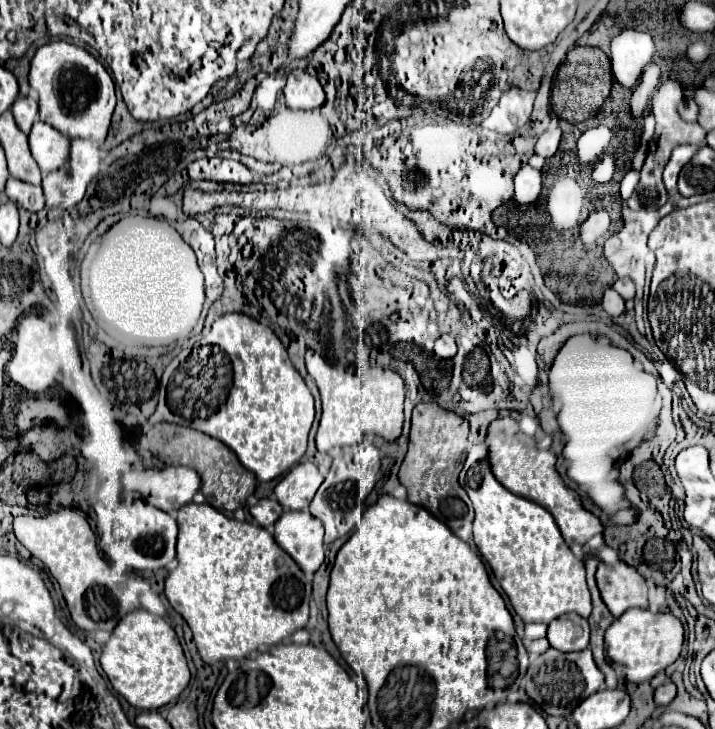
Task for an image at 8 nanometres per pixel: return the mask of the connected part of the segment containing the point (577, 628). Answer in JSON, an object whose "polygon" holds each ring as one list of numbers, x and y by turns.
{"polygon":[[564,614,548,624,548,642,560,652,580,652,588,646,588,640,590,626,582,616]]}

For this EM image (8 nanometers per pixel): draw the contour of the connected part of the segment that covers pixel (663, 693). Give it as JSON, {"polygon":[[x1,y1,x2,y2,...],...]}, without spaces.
{"polygon":[[666,682,660,688,654,690,654,700,658,706,668,706,676,696,676,684,674,682]]}

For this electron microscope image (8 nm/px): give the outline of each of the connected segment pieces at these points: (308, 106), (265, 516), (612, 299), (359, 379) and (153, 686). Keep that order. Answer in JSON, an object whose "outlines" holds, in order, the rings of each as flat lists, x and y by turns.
{"outlines":[[[292,70,284,86,284,96,288,108,294,110,312,110,322,106,324,88,318,78,310,76,306,70]],[[262,498,258,500,256,506,250,508,250,514,254,516,254,520,264,526,264,528,270,528,282,514,282,506,278,504,278,500,274,498]],[[608,288,604,292,604,298,602,298,602,308,614,318,614,316,620,316,624,312,624,300,618,292,614,292,612,288]],[[314,350,306,352,306,368,322,396,322,418,316,434,316,446,320,452,328,452,334,446,358,444,366,434,376,434,390,442,402,434,406,386,398,372,378,366,350,366,338,370]],[[142,608,120,620,102,648,100,664,114,690,140,710,156,710,176,700,190,682,190,670,174,628,164,618]]]}

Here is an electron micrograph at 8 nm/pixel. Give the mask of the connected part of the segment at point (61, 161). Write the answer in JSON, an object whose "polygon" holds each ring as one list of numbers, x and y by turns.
{"polygon":[[36,122,28,138,30,138,32,156,36,158,44,174,58,170,68,162,70,140,64,134,60,134,56,128,52,128,50,124]]}

